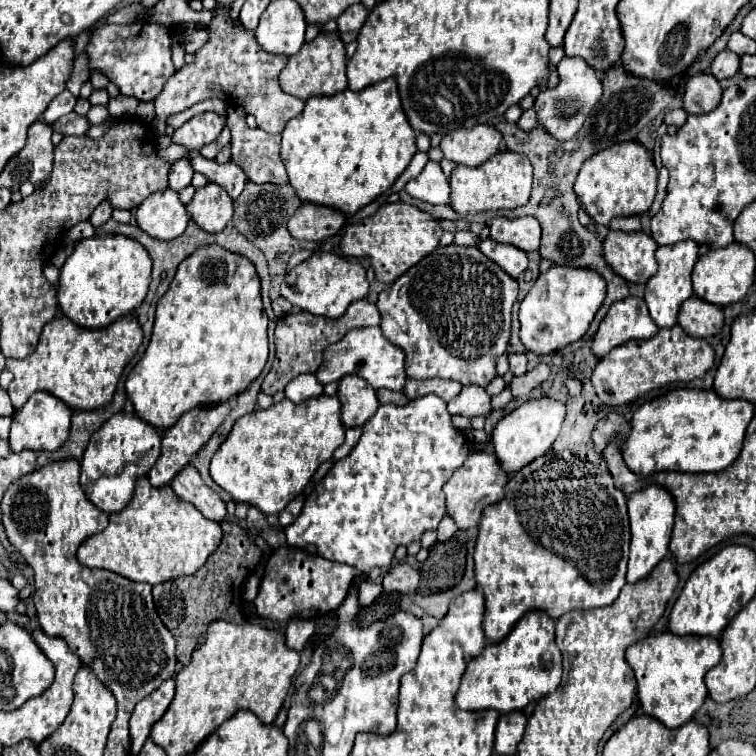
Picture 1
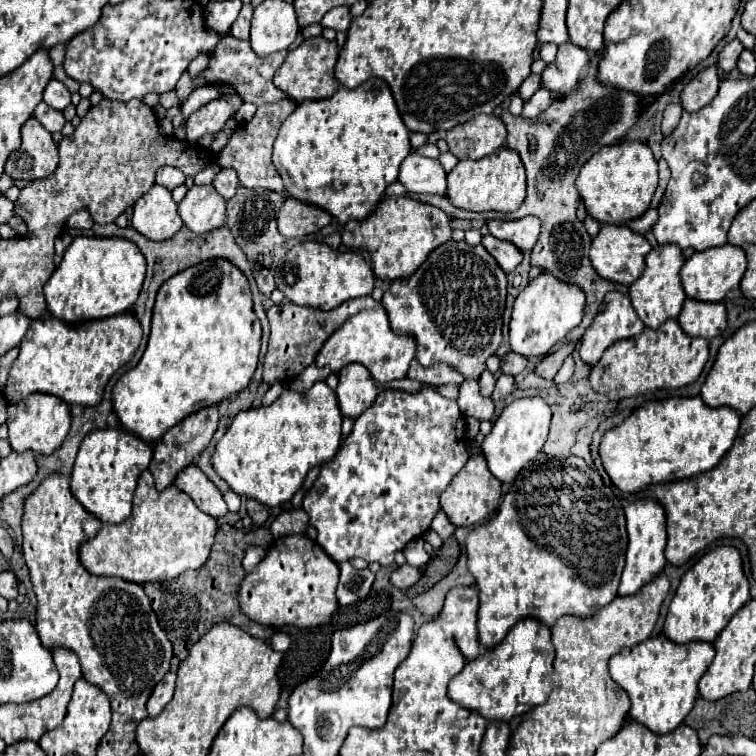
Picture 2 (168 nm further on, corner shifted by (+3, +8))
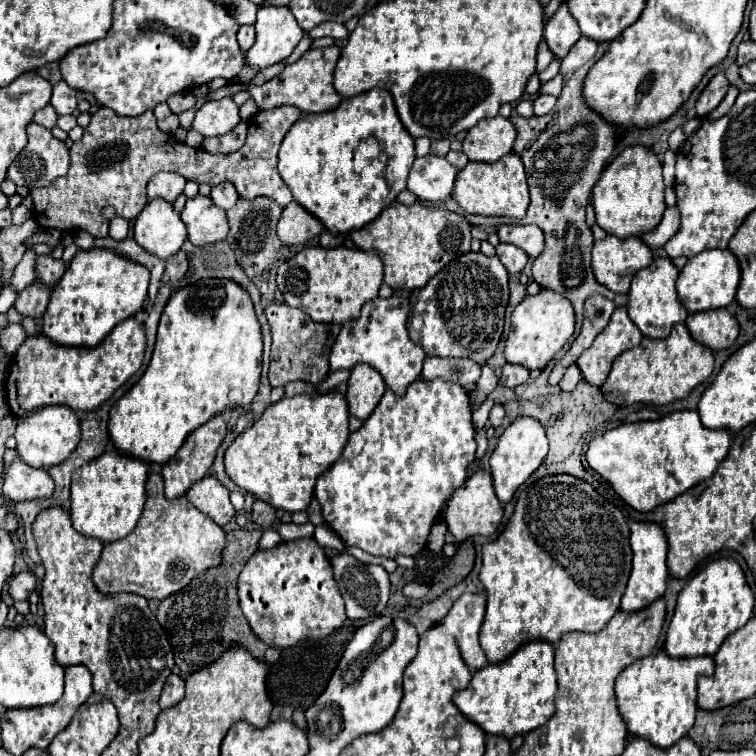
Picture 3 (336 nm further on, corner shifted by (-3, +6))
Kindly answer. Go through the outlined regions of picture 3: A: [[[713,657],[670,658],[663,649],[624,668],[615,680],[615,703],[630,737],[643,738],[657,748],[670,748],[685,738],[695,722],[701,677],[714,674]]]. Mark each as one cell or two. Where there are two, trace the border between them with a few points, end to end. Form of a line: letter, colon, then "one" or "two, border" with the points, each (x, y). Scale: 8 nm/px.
A: one

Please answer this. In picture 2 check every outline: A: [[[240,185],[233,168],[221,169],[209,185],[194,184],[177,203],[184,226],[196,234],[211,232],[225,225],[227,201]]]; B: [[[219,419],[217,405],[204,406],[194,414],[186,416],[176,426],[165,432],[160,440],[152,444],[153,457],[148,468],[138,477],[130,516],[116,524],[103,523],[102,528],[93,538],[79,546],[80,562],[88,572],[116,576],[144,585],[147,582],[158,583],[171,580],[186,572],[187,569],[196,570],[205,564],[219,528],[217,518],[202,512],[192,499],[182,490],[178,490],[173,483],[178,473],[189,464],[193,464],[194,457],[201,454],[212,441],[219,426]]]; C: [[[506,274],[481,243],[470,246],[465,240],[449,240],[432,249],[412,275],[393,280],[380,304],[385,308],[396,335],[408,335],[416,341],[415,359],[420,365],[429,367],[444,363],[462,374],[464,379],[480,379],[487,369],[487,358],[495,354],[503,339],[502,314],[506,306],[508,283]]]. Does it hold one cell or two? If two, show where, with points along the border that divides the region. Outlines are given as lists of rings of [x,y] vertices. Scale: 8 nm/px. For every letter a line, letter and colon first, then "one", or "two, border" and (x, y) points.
A: two, border (211, 182), (214, 189), (226, 201)
B: two, border (147, 468), (157, 489), (160, 490), (167, 485), (172, 485)
C: one

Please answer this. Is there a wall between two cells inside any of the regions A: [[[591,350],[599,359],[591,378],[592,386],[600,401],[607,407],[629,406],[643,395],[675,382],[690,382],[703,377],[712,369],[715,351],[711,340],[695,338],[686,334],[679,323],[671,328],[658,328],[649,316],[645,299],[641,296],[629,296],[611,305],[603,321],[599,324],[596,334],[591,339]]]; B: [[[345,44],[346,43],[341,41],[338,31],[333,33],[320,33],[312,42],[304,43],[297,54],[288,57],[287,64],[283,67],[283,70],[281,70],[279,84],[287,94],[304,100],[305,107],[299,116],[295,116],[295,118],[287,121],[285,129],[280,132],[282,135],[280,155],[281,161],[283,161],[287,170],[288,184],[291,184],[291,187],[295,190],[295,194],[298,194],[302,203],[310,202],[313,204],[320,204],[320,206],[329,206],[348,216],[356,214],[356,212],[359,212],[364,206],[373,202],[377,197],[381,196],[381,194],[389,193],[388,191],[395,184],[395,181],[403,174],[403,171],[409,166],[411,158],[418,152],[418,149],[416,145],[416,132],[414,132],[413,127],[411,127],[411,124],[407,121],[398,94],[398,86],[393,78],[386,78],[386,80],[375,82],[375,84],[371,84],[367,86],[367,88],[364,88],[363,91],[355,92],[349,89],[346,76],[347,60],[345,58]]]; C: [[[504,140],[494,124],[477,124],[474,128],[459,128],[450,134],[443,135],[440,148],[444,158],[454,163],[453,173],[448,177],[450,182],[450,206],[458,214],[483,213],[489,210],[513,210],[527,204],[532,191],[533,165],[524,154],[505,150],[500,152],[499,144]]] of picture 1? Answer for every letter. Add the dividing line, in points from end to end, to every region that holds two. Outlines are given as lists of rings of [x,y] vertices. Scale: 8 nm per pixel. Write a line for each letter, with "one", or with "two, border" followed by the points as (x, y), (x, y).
A: two, border (659, 329), (645, 339), (628, 339), (613, 347), (599, 359)
B: two, border (348, 87), (332, 95), (311, 96), (306, 101)
C: two, border (499, 152), (497, 151), (474, 167), (462, 164), (455, 166)

